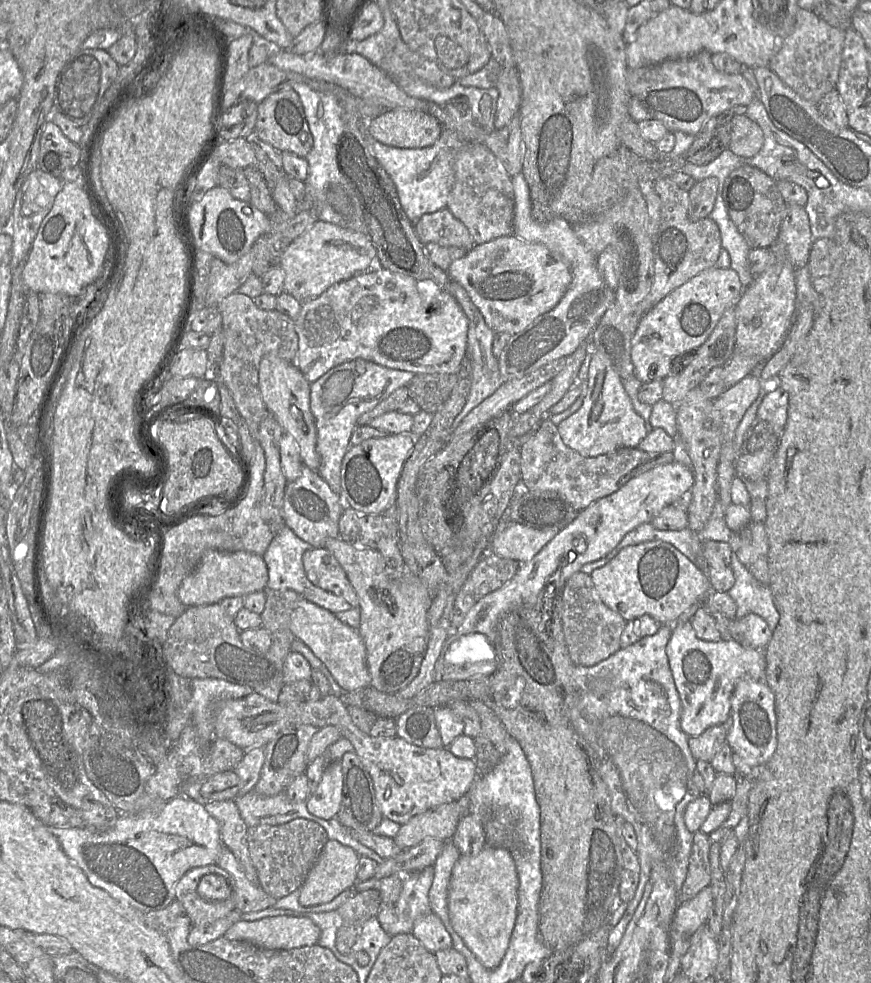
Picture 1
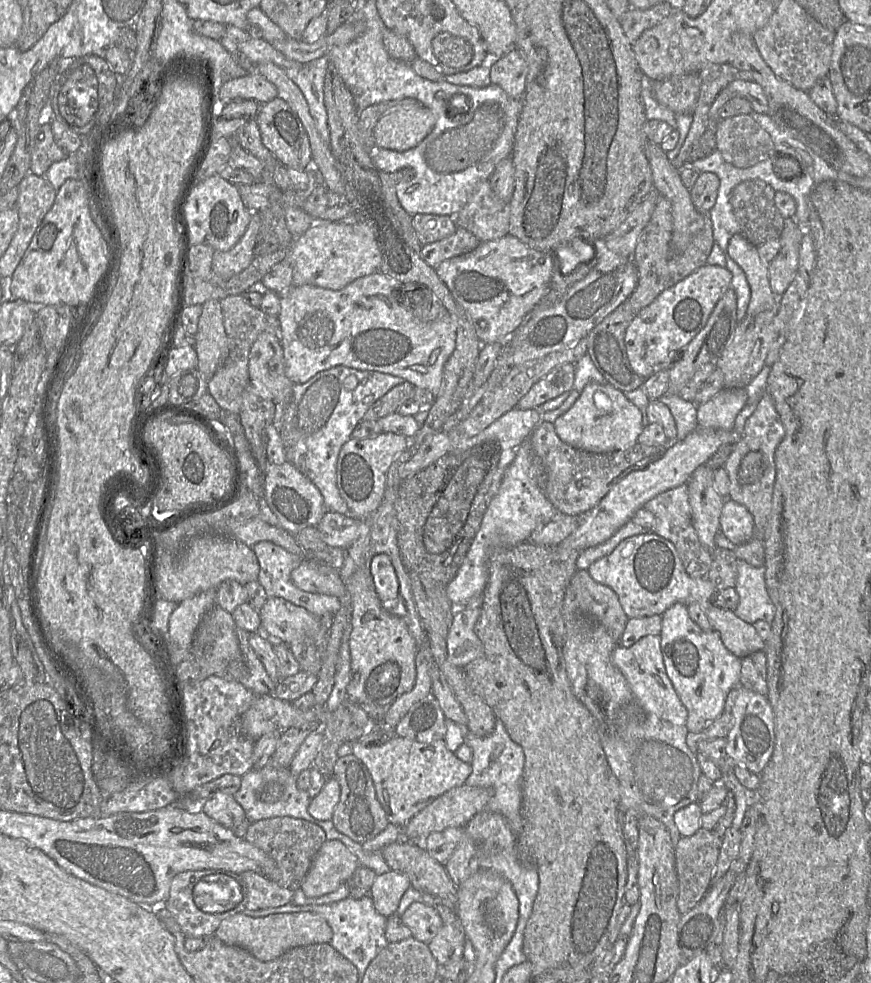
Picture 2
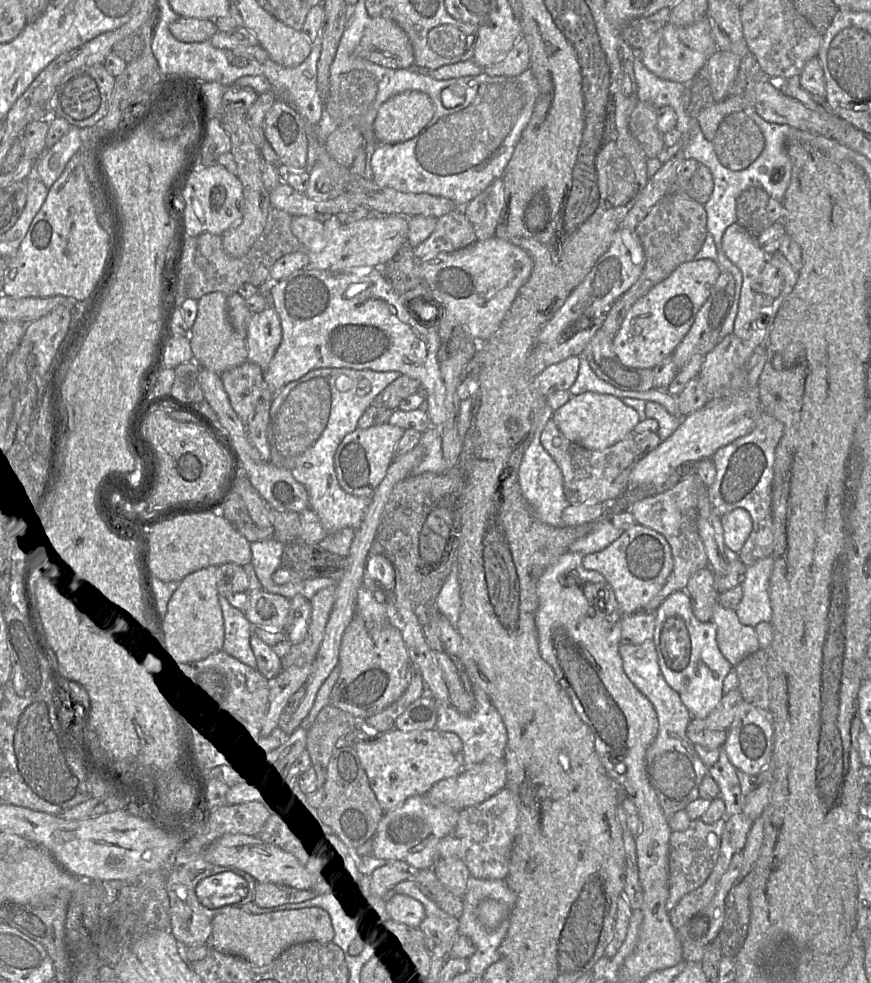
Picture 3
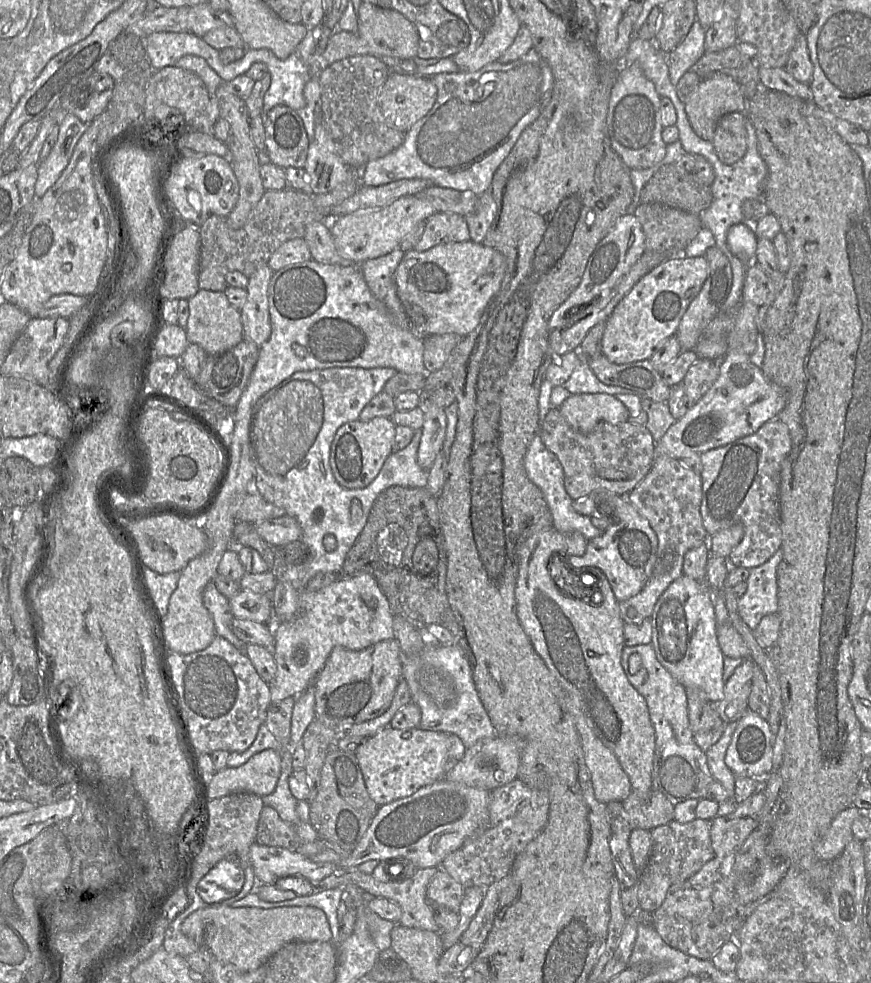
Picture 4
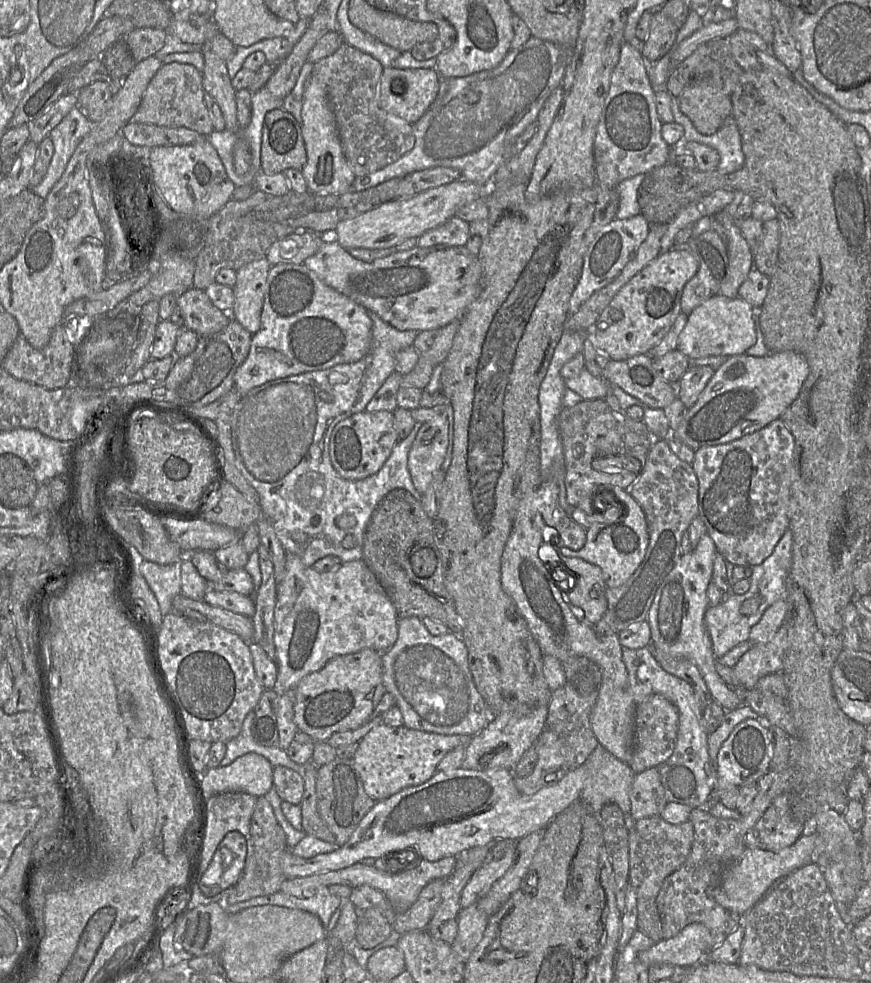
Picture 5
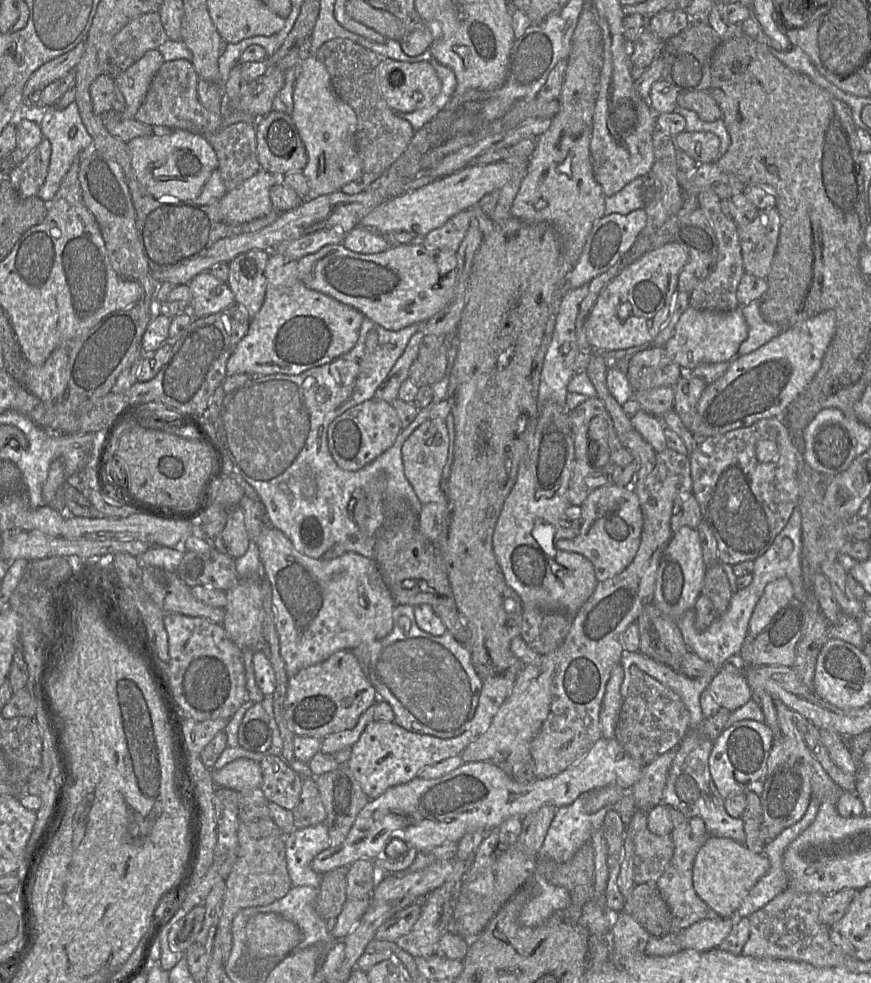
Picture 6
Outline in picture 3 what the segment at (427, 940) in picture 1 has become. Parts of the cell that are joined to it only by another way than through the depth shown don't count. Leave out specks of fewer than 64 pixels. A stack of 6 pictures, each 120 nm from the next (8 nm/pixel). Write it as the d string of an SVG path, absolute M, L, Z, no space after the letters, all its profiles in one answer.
M391 894L384 906L391 924L419 928L425 917L425 909L417 900L401 894Z

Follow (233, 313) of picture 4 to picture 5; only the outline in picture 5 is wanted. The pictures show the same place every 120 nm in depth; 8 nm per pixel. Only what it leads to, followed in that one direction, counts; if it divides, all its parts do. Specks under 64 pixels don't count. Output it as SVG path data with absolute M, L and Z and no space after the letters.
M192 287L177 296L177 305L184 315L184 327L200 335L211 335L225 328L231 315L218 309L205 290Z

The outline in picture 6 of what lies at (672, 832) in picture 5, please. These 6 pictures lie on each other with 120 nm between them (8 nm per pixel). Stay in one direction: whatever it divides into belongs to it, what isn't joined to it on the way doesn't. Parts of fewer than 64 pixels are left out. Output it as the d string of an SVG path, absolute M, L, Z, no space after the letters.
M636 811L627 824L627 832L634 844L635 884L656 883L674 854L671 835L659 836L652 833L648 828L647 817L647 811Z

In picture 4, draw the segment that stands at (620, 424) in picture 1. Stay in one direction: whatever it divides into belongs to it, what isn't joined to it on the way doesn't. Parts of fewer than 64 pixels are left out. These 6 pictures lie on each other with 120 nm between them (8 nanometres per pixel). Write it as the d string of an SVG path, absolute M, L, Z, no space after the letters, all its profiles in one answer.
M602 393L571 395L558 408L566 422L582 433L589 433L600 421L619 424L630 417L615 396Z

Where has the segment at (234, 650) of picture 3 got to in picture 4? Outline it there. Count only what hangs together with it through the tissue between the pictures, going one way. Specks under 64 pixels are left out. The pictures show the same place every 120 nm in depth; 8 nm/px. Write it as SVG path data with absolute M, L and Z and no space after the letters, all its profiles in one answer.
M213 581L209 582L204 589L203 604L213 618L216 634L225 638L238 650L245 652L247 644L241 641L232 630L232 622L235 617L229 599L219 592Z

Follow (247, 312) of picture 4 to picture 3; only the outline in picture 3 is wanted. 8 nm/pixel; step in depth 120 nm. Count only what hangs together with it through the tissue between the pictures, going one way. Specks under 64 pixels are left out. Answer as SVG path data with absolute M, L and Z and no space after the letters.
M270 278L260 285L259 292L268 295L268 306L259 313L253 313L246 334L247 344L247 360L259 365L263 371L266 370L271 362L282 338L282 331L279 316L276 313L274 306L270 302L270 288L272 281Z

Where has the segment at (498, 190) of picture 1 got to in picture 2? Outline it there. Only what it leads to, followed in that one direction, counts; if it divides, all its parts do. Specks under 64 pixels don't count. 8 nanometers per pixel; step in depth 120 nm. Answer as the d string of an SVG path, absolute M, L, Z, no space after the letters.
M484 180L454 218L480 241L495 240L509 232L510 205L495 194L489 180Z

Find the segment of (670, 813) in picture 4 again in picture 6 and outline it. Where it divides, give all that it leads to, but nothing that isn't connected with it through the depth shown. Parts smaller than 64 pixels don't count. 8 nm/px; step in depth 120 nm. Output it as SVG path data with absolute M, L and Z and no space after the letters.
M672 749L644 766L640 779L630 790L637 811L648 811L663 802L668 773L675 756L676 749Z

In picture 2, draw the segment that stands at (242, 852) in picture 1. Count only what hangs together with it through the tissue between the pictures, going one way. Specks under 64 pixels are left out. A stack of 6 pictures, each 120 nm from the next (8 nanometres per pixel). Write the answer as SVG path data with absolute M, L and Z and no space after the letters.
M215 793L206 800L202 811L216 822L231 829L236 836L244 838L250 823L243 808L232 795Z

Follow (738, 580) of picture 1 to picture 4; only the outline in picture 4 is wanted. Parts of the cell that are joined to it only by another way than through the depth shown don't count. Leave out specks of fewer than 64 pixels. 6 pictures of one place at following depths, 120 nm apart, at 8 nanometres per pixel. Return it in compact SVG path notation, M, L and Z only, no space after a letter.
M779 548L765 563L750 569L747 590L737 599L739 614L751 630L764 616L778 611L777 568L782 556Z

